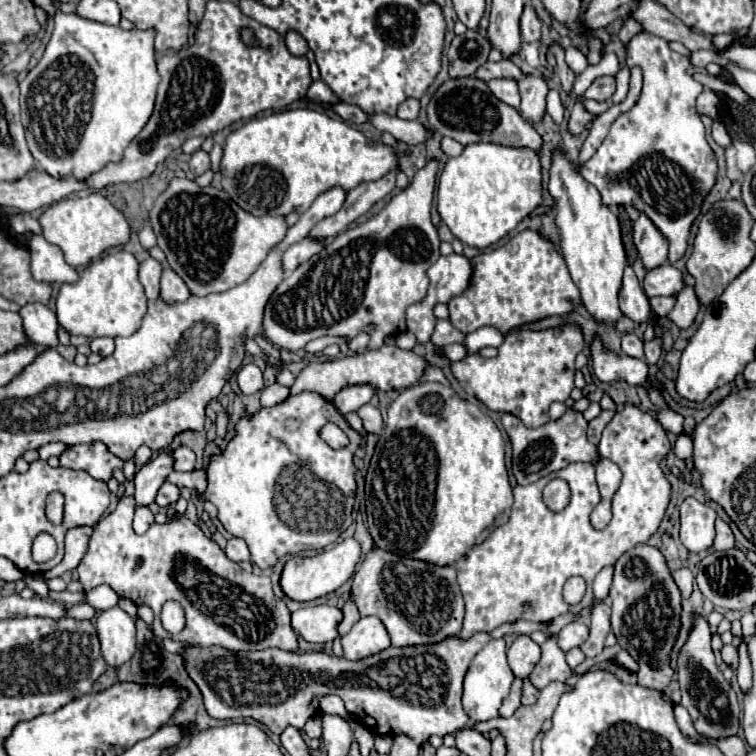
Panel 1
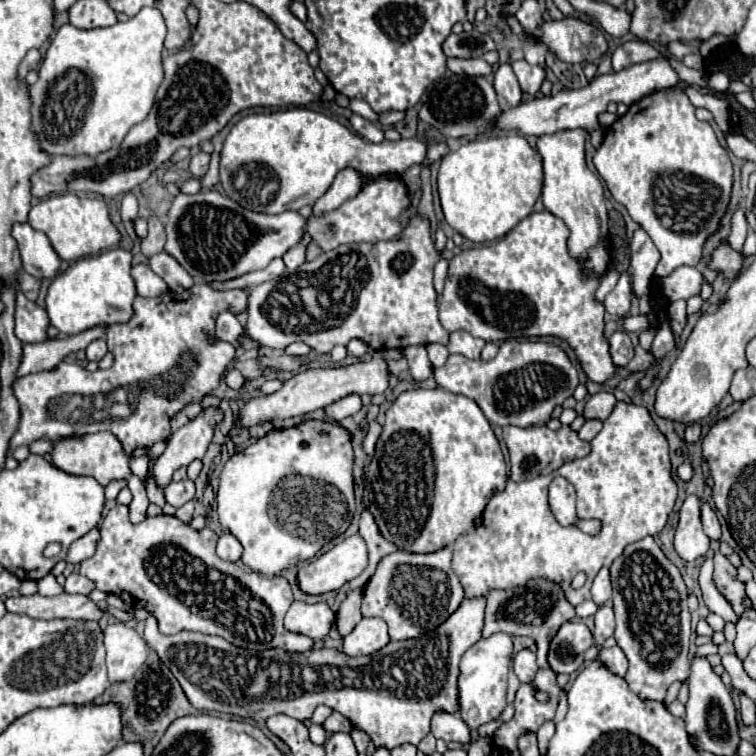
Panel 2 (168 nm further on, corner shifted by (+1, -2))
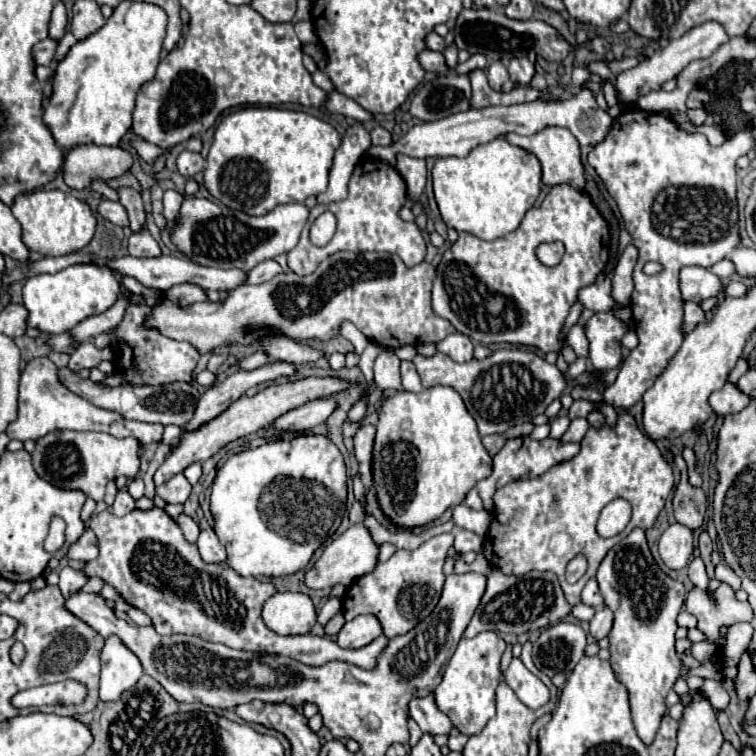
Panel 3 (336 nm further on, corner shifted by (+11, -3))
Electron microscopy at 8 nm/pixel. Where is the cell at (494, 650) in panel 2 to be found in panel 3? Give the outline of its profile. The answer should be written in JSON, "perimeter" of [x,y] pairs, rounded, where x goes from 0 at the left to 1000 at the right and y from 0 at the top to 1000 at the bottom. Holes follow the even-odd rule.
{"perimeter":[[[653,835],[632,837],[624,845],[608,845],[601,866],[595,869],[582,906],[574,914],[577,933],[595,948],[601,962],[614,972],[632,972],[643,956],[656,946],[656,909],[664,898],[661,872],[669,851]]]}

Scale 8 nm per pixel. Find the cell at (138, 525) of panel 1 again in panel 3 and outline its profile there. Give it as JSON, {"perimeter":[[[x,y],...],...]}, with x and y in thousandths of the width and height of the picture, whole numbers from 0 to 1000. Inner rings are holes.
{"perimeter":[[[159,649],[159,652],[153,655],[148,671],[146,671],[146,676],[148,676],[151,681],[156,681],[156,684],[161,684],[161,681],[177,676],[177,673],[180,673],[180,663],[172,657],[169,649]]]}

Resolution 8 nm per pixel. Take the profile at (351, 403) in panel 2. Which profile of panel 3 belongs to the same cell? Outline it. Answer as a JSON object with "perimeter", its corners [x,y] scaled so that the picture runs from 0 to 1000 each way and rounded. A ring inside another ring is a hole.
{"perimeter":[[[418,528],[407,530],[394,541],[386,541],[376,549],[370,549],[362,557],[362,567],[368,570],[397,570],[397,567],[413,567],[434,554],[434,549],[442,544],[444,530],[442,528]]]}

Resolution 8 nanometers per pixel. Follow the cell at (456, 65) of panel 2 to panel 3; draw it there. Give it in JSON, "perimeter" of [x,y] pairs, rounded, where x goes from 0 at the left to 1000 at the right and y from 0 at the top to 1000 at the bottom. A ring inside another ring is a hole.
{"perimeter":[[[561,65],[561,67],[553,73],[553,83],[561,89],[561,94],[593,97],[590,83],[587,83],[587,73],[585,73],[585,70],[577,70],[577,67],[569,67],[569,65]]]}

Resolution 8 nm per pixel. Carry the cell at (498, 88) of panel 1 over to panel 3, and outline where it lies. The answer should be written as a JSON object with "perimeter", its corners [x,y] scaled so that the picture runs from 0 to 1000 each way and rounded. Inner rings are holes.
{"perimeter":[[[651,81],[643,94],[646,94],[646,107],[648,107],[651,118],[656,118],[656,120],[675,120],[680,115],[667,83]]]}

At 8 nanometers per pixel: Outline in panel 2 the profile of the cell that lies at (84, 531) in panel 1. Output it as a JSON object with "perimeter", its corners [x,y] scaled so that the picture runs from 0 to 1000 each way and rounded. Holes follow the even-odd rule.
{"perimeter":[[[119,701],[116,706],[111,706],[108,712],[103,712],[101,717],[95,717],[95,722],[90,725],[90,735],[87,735],[87,743],[93,746],[106,746],[108,741],[119,738],[124,730],[127,730],[127,720],[132,714],[132,706],[130,701]]]}

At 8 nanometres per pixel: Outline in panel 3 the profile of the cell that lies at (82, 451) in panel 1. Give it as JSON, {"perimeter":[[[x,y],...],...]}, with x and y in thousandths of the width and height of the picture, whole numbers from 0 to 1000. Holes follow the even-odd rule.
{"perimeter":[[[69,570],[48,583],[48,594],[42,597],[42,612],[45,623],[63,639],[79,647],[101,647],[114,652],[114,657],[124,660],[127,665],[138,660],[138,647],[140,639],[156,628],[177,631],[185,620],[185,607],[183,607],[183,581],[177,578],[148,578],[143,573],[127,573],[127,570]]]}

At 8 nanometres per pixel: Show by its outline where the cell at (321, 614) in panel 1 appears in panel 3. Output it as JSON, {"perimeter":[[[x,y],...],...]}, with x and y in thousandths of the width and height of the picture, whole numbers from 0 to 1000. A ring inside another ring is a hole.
{"perimeter":[[[378,782],[352,792],[347,819],[368,840],[402,840],[418,824],[418,806],[407,787]]]}

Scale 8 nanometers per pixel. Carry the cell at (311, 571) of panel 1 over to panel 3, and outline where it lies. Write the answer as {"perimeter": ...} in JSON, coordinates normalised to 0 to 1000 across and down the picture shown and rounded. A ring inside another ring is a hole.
{"perimeter":[[[479,692],[466,694],[429,726],[426,737],[405,758],[405,774],[410,779],[431,779],[431,776],[442,776],[444,771],[452,771],[460,776],[471,766],[476,766],[479,761],[487,761],[497,753],[500,731],[503,731],[503,724],[500,724],[500,718],[495,718],[489,700]]]}

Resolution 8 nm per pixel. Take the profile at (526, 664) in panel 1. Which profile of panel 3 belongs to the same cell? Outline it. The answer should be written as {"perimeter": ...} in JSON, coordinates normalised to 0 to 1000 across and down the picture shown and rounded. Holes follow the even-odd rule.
{"perimeter":[[[677,872],[675,882],[667,888],[667,898],[685,925],[701,938],[712,938],[728,925],[725,909],[706,890],[701,890],[688,872]]]}

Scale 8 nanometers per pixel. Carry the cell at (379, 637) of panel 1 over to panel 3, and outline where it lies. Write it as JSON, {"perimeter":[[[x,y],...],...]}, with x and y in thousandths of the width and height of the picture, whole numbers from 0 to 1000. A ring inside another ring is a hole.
{"perimeter":[[[474,813],[471,819],[455,824],[444,848],[455,858],[474,858],[487,853],[503,840],[505,840],[505,829],[495,813]]]}

